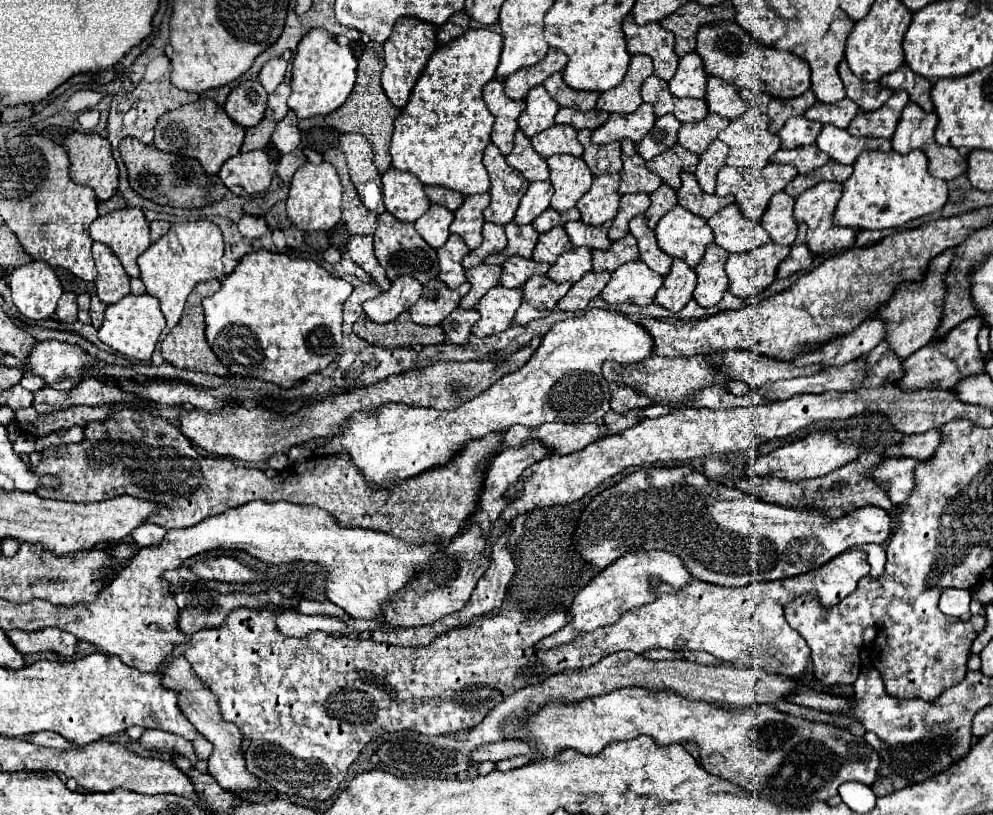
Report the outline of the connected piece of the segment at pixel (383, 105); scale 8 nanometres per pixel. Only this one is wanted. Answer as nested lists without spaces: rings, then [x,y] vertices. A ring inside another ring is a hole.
[[[369,42],[359,58],[359,68],[357,68],[357,84],[353,88],[353,94],[349,96],[347,104],[339,108],[339,112],[333,112],[331,116],[325,116],[325,124],[339,130],[339,132],[359,132],[363,134],[371,146],[373,146],[373,162],[377,170],[383,174],[391,168],[391,154],[389,154],[389,142],[393,134],[393,122],[401,114],[399,108],[395,108],[389,98],[385,96],[381,88],[381,70],[385,66],[383,60],[383,48],[379,42]]]

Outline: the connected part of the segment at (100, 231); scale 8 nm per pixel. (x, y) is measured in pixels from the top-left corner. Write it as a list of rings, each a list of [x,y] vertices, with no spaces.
[[[123,208],[99,216],[89,226],[89,236],[95,242],[109,246],[121,260],[125,272],[131,278],[139,278],[137,258],[151,244],[149,222],[145,220],[141,208]]]

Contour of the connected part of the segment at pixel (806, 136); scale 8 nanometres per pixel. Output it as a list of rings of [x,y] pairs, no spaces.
[[[791,116],[787,124],[781,128],[779,138],[781,138],[781,148],[797,148],[797,146],[807,146],[813,144],[821,132],[823,124],[815,120],[807,120],[805,116]]]

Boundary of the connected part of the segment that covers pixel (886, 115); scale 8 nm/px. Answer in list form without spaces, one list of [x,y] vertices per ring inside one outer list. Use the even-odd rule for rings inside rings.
[[[899,90],[887,100],[887,104],[883,104],[883,108],[873,110],[873,112],[859,112],[851,120],[847,132],[851,136],[865,136],[865,138],[867,136],[893,138],[897,122],[899,122],[899,116],[901,116],[901,112],[903,112],[907,102],[909,102],[907,92]]]

